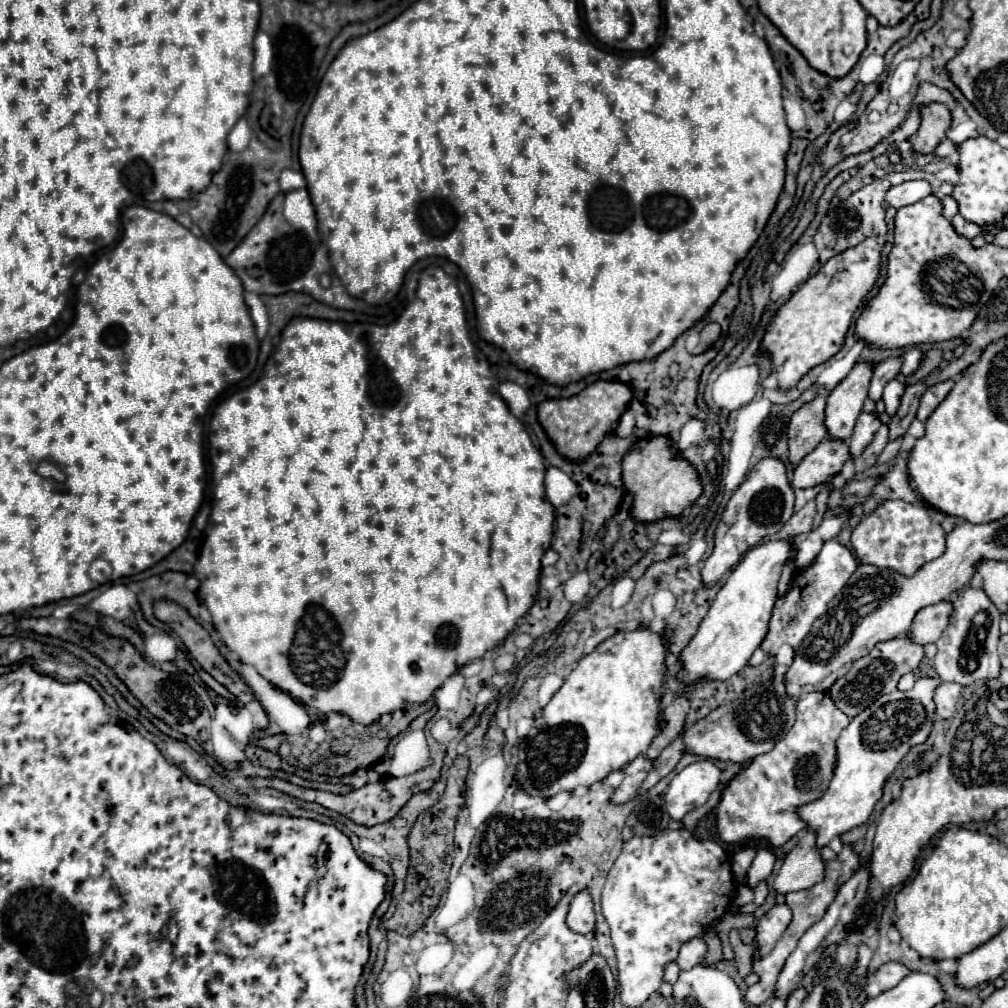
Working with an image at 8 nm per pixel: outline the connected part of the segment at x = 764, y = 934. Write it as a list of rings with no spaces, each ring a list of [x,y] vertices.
[[[781,903],[771,907],[755,925],[755,939],[753,939],[753,961],[765,957],[769,949],[777,943],[777,939],[783,935],[791,921],[791,909]]]

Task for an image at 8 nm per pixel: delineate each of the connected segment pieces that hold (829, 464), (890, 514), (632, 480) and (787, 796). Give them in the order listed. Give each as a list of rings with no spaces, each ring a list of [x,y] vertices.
[[[823,439],[811,453],[803,457],[803,461],[793,469],[793,487],[815,487],[831,481],[835,477],[843,463],[849,459],[849,451],[845,441],[837,439]]]
[[[883,501],[873,513],[865,515],[851,533],[851,543],[859,563],[887,567],[901,575],[913,575],[919,567],[943,555],[943,539],[943,527],[929,519],[927,509],[905,501]]]
[[[651,437],[645,441],[645,447],[633,449],[625,455],[625,489],[633,495],[633,519],[637,521],[657,521],[667,515],[681,515],[685,507],[695,503],[701,495],[701,481],[695,469],[685,461],[671,453],[671,445],[667,437]]]
[[[803,693],[797,701],[797,719],[791,731],[777,741],[771,753],[757,755],[727,785],[717,805],[717,835],[727,845],[769,841],[781,847],[807,825],[797,817],[797,807],[815,801],[829,785],[835,767],[835,745],[839,733],[849,725],[827,693]]]

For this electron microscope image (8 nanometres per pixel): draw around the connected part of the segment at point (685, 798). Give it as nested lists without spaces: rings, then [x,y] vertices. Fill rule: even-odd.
[[[711,759],[691,763],[673,777],[665,789],[665,803],[671,819],[681,821],[689,811],[701,807],[719,785],[721,771]]]

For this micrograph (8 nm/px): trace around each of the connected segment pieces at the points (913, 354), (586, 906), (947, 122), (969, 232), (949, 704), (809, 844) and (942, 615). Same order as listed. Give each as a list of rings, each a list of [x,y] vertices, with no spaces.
[[[909,349],[909,351],[905,351],[903,363],[901,363],[901,373],[903,373],[903,375],[911,375],[911,373],[919,367],[921,357],[923,357],[923,353],[921,353],[919,349]]]
[[[581,891],[573,897],[565,923],[569,925],[569,929],[573,929],[575,933],[581,933],[581,935],[591,935],[595,931],[593,901],[587,891]]]
[[[929,103],[921,107],[921,125],[909,139],[915,153],[933,153],[939,141],[951,127],[951,113],[941,103]]]
[[[955,215],[955,217],[951,219],[951,225],[953,225],[953,229],[955,229],[959,235],[963,235],[963,237],[967,237],[967,239],[973,239],[973,237],[977,237],[977,235],[983,235],[987,243],[992,243],[993,241],[993,237],[991,237],[985,229],[981,229],[981,227],[975,225],[975,223],[965,221],[961,215]]]
[[[939,683],[937,685],[937,689],[933,693],[933,701],[935,701],[935,707],[937,707],[935,713],[941,719],[951,719],[953,717],[961,691],[963,691],[963,687],[957,685],[957,683]]]
[[[809,831],[787,853],[779,873],[773,879],[773,889],[777,891],[777,895],[809,889],[815,883],[823,881],[823,871],[825,871],[825,863],[815,845],[815,833]]]
[[[941,601],[937,605],[929,605],[929,607],[921,609],[915,615],[907,637],[917,645],[935,643],[939,639],[939,635],[943,633],[943,629],[947,627],[951,611],[953,611],[953,607],[949,601]]]

